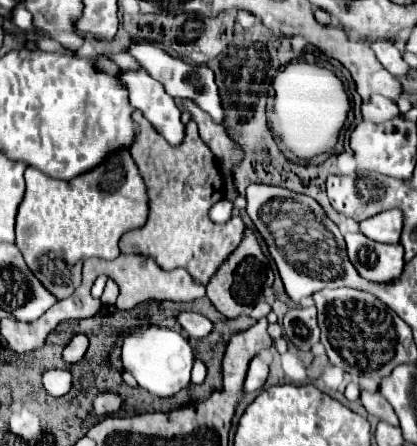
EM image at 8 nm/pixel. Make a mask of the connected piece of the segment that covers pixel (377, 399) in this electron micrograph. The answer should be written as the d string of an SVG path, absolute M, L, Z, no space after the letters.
M363 389L363 391L361 391L361 403L363 403L363 407L367 409L369 415L375 415L377 419L387 421L387 423L391 423L391 425L399 425L393 407L387 403L387 399L385 399L383 395L379 395L379 393L369 393L369 391Z

